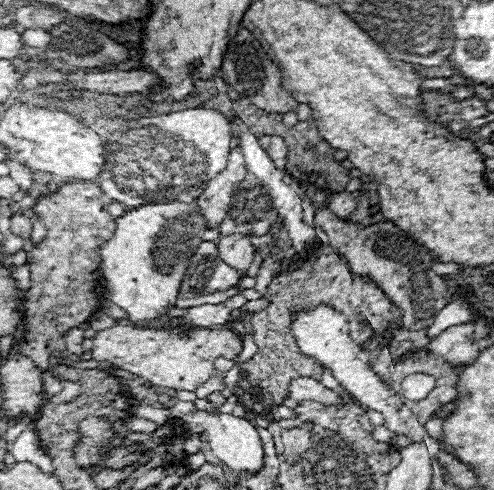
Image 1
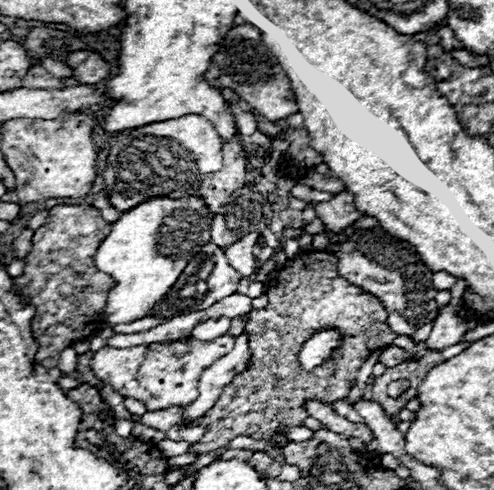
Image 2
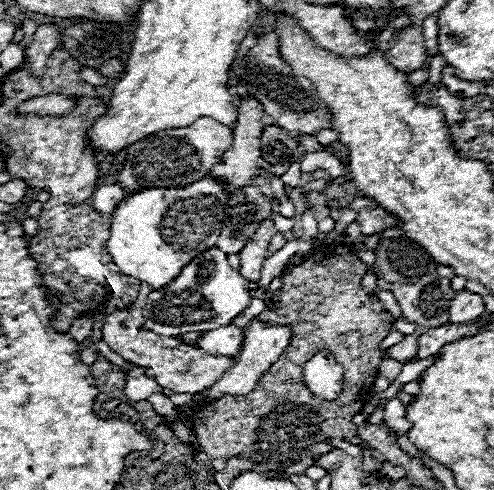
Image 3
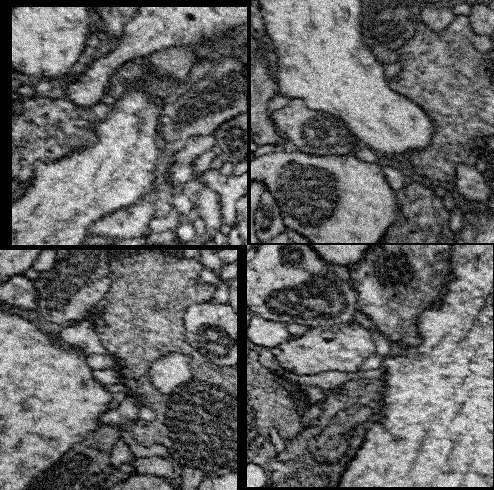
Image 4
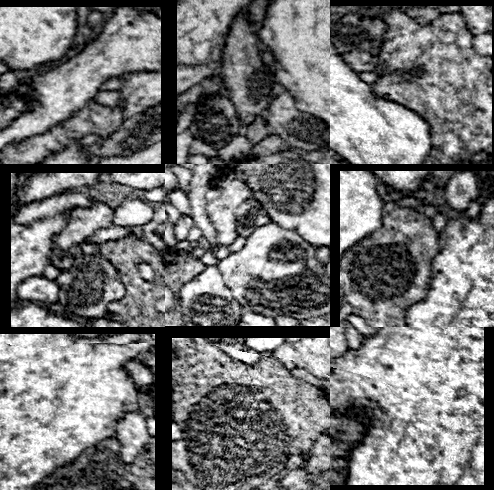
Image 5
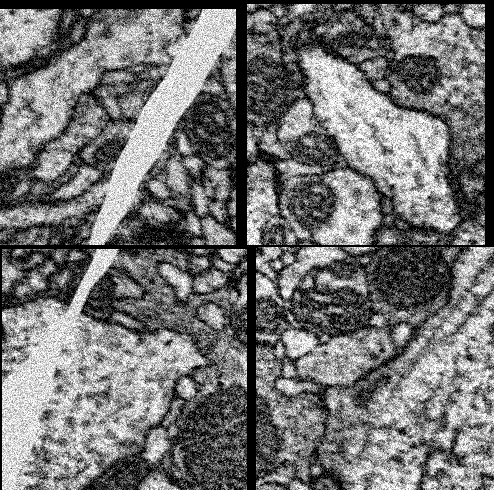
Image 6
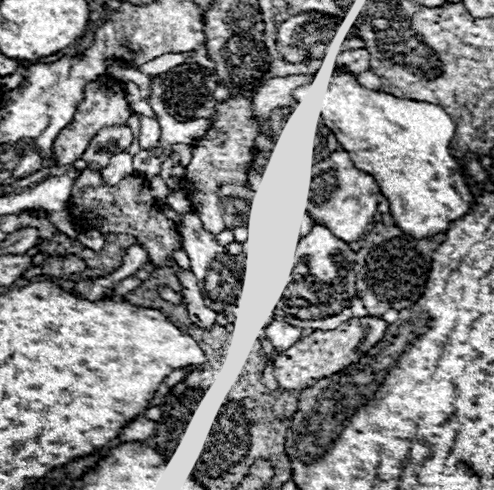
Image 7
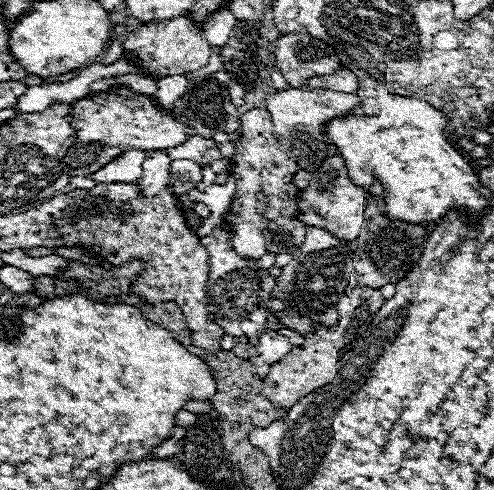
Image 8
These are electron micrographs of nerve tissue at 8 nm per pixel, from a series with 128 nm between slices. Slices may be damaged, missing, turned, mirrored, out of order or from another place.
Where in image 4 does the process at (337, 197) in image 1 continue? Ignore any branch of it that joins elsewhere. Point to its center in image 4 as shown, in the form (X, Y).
(131, 223)

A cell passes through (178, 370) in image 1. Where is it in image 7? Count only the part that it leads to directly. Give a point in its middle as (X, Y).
(327, 353)

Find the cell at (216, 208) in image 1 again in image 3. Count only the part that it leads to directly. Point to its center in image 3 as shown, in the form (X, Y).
(241, 161)

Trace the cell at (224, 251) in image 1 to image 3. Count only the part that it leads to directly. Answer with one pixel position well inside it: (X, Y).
(251, 257)

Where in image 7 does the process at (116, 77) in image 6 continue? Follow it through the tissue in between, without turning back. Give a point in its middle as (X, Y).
(162, 65)

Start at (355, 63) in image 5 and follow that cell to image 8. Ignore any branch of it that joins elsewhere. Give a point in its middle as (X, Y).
(345, 82)

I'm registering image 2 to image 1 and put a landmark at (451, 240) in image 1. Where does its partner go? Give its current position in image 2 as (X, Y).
(451, 241)

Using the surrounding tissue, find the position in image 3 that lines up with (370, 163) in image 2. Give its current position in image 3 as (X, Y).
(390, 163)

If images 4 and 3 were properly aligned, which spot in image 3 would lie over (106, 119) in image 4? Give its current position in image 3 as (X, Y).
(412, 122)

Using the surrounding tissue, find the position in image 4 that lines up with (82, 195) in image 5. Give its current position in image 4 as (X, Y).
(102, 198)

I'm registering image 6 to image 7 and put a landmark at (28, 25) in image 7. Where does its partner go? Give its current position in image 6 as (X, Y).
(10, 30)

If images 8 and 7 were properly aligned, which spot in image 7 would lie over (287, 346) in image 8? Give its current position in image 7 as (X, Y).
(297, 334)

